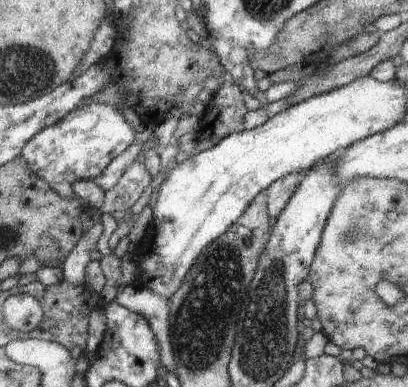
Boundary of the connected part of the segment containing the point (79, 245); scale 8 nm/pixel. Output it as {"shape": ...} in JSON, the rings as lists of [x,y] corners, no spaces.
{"shape":[[[99,221],[88,232],[83,233],[60,267],[64,281],[74,285],[84,283],[85,267],[91,261],[91,253],[96,250],[96,244],[102,232],[103,226]]]}

